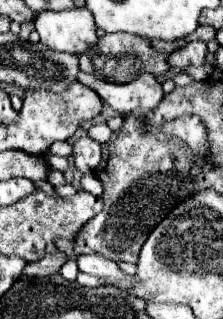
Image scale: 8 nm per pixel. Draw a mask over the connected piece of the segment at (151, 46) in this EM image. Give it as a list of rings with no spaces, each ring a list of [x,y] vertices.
[[[124,32],[106,34],[92,48],[88,48],[86,52],[82,52],[78,56],[80,70],[84,70],[88,74],[96,74],[96,76],[100,76],[108,82],[114,82],[114,84],[128,84],[128,80],[136,80],[136,76],[142,76],[144,72],[154,74],[154,76],[162,76],[168,72],[168,64],[166,64],[168,52],[174,52],[176,48],[182,48],[184,44],[186,44],[184,40],[176,40],[176,42],[148,40],[142,36],[130,36]]]

